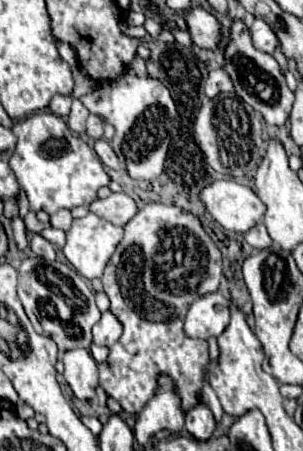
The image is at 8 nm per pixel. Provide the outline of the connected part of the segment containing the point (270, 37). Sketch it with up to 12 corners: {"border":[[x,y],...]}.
{"border":[[264,20],[250,28],[254,46],[272,54],[278,46],[276,34]]}

